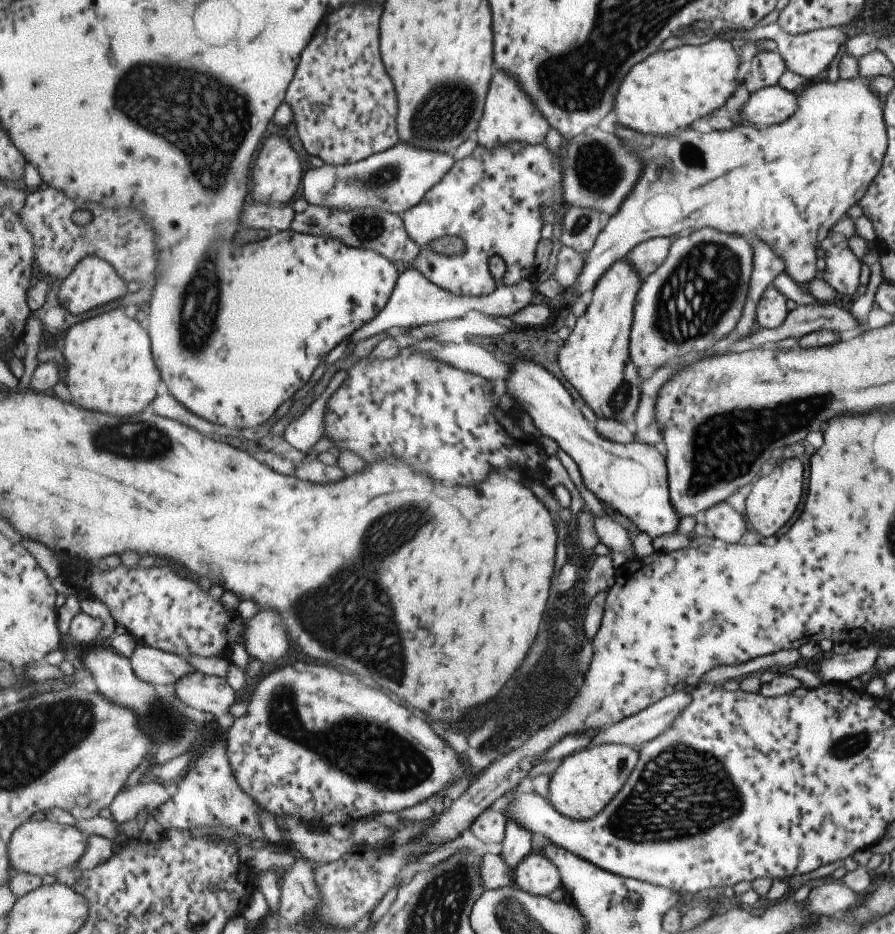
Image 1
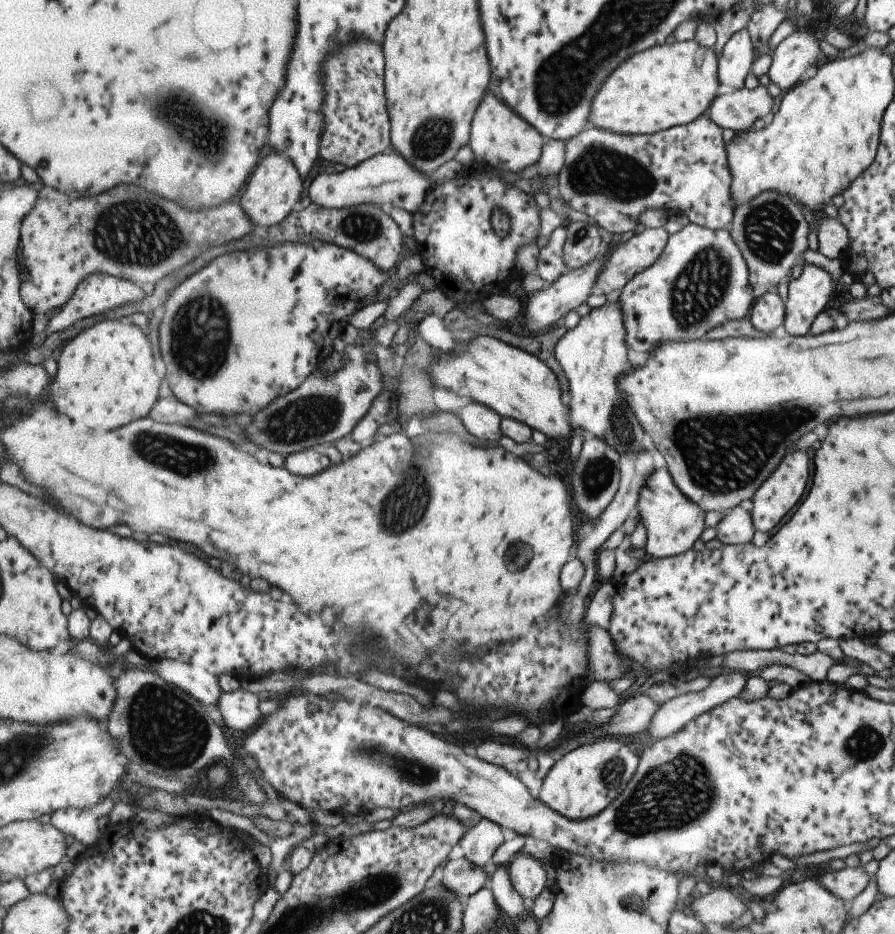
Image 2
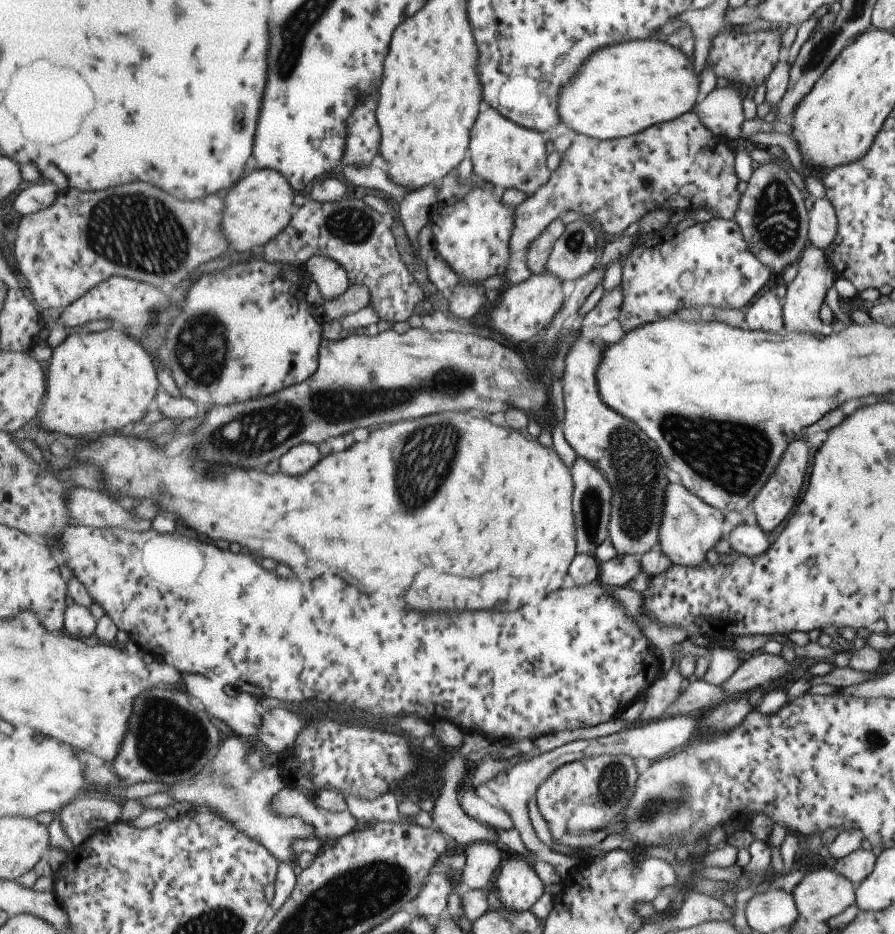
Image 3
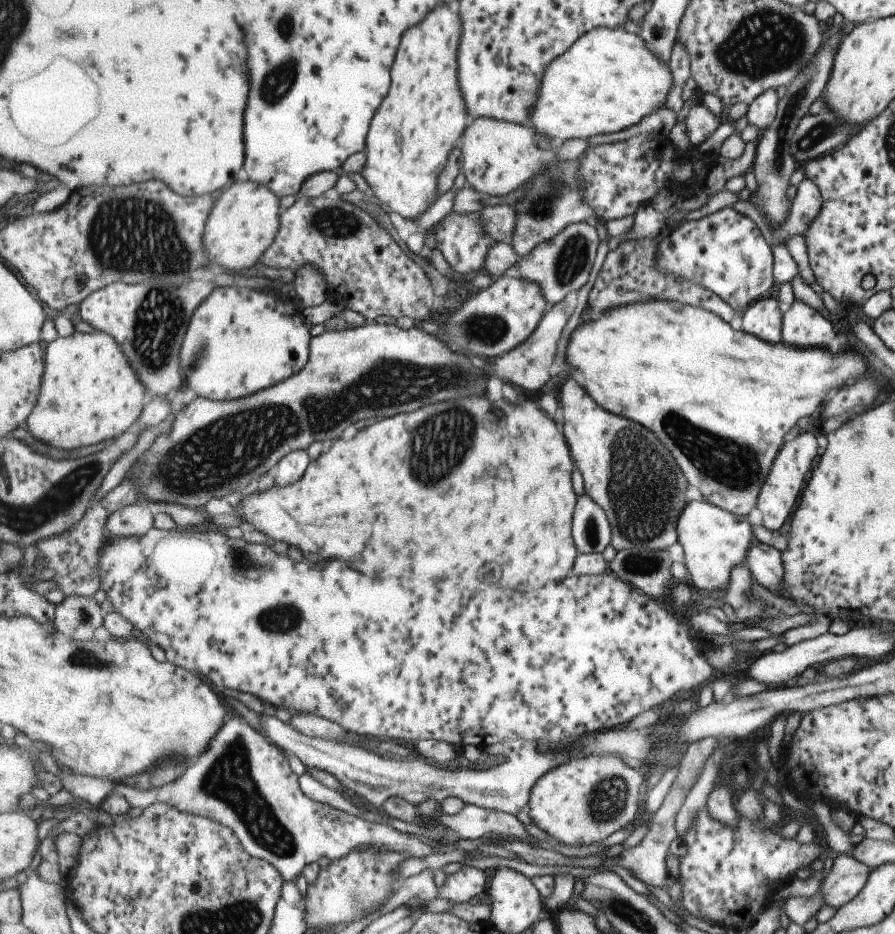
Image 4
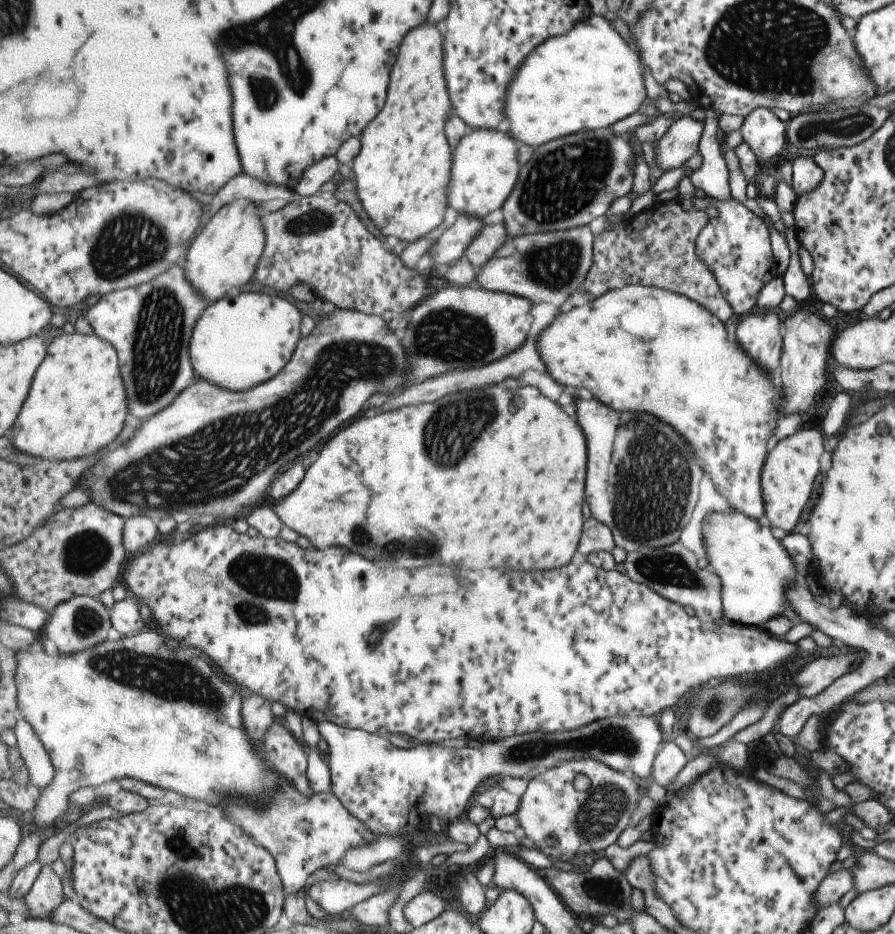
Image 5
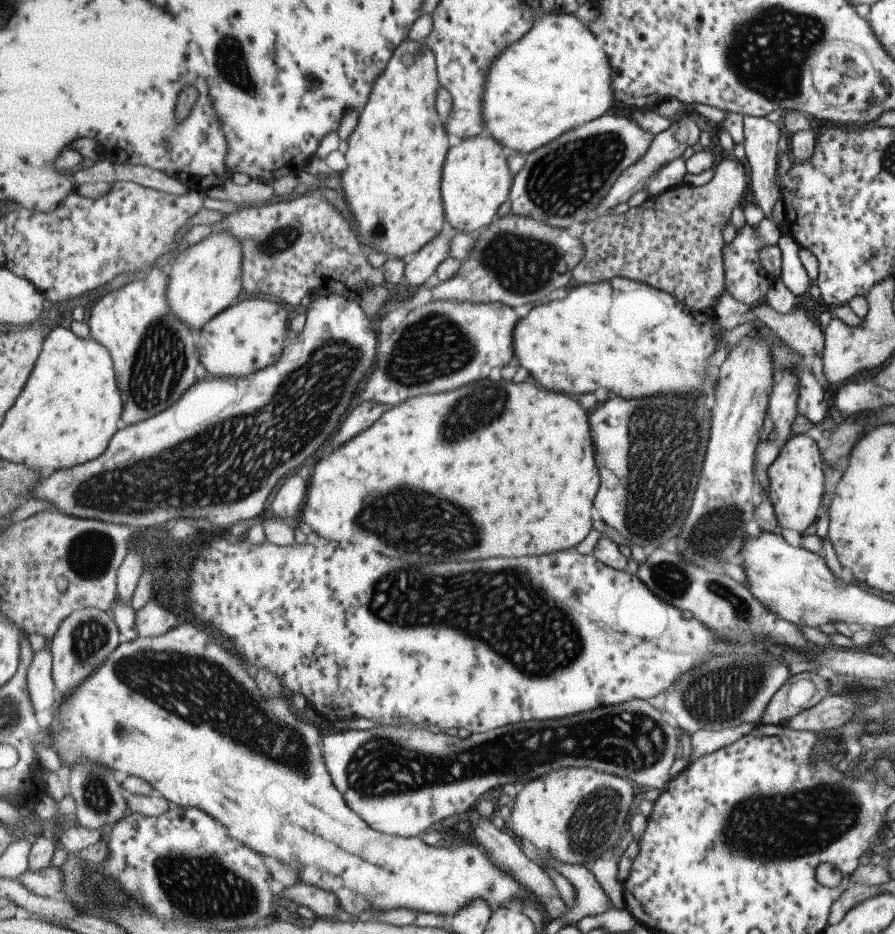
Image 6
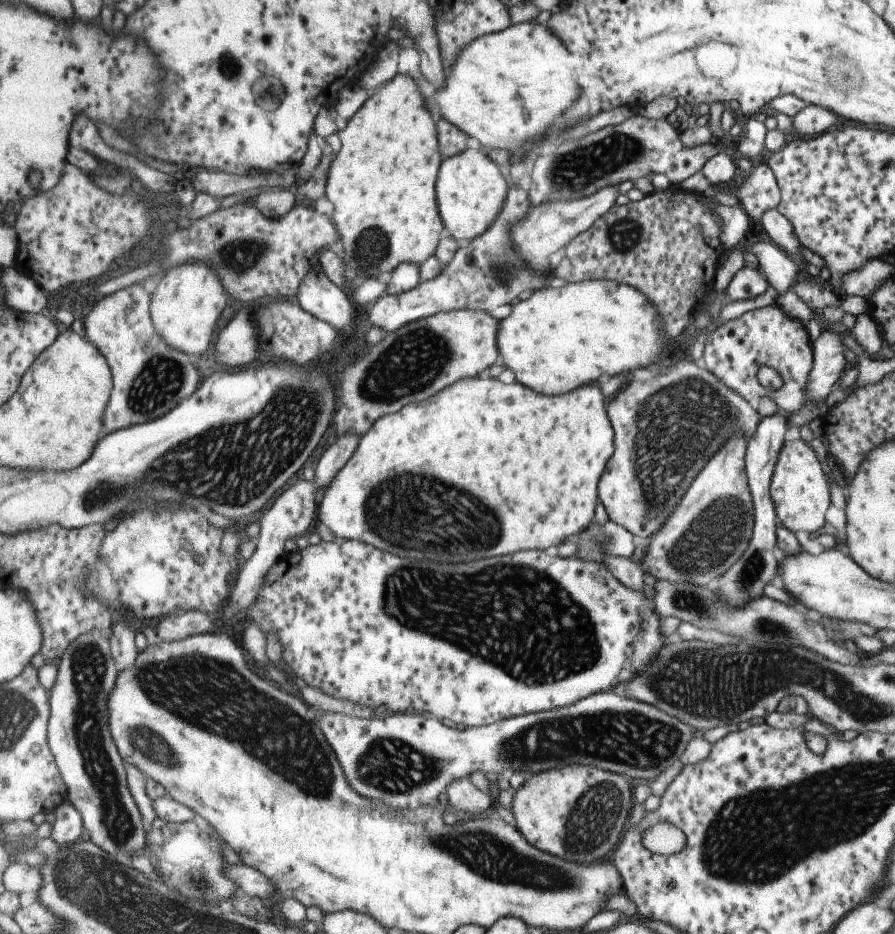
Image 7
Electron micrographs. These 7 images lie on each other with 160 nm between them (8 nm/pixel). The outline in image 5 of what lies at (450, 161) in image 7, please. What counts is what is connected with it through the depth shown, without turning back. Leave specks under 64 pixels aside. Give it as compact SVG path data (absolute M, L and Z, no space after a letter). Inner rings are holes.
M504 127L495 130L480 128L463 136L454 149L454 160L449 184L450 208L481 220L496 216L510 198L518 183L522 165L519 164L519 142Z

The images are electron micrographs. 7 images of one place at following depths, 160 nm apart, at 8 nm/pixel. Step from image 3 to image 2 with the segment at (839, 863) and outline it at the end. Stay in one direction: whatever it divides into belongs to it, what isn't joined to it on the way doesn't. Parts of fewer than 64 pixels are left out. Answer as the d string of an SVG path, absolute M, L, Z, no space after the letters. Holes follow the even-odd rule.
M859 864L855 868L845 866L842 870L827 872L818 883L842 902L849 902L867 886L870 878Z

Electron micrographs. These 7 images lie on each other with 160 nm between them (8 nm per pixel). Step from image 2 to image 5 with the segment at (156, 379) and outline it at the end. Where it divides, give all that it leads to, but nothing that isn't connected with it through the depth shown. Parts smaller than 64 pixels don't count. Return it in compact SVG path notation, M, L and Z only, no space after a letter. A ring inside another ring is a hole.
M63 332L53 338L47 349L46 359L34 376L27 404L9 434L13 446L25 454L49 460L71 460L91 457L111 448L125 427L130 413L127 387L117 358L117 350L110 341L97 334L83 335Z

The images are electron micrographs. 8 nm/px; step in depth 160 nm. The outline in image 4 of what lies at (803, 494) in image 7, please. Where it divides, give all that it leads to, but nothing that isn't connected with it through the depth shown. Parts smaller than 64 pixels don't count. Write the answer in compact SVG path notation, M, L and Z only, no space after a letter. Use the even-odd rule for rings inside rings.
M803 431L797 434L793 440L783 442L780 449L777 451L775 458L770 466L770 471L766 479L760 486L756 498L756 507L761 512L761 524L765 530L775 532L783 526L783 522L789 518L797 494L801 492L801 488L805 486L805 480L809 478L809 470L813 468L813 462L817 458L817 442L815 441L817 433Z

